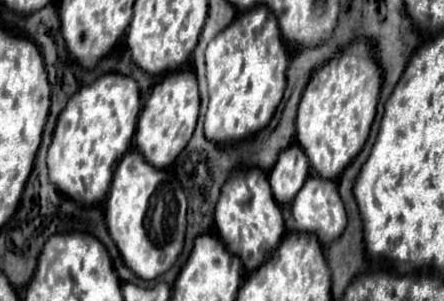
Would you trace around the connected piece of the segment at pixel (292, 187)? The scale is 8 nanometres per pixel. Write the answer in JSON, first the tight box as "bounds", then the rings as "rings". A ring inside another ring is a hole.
{"bounds":[269,143,309,205],"rings":[[[293,143],[289,149],[281,153],[279,161],[269,171],[269,183],[279,205],[291,205],[293,197],[301,191],[307,177],[309,161],[303,149],[297,143]]]}

